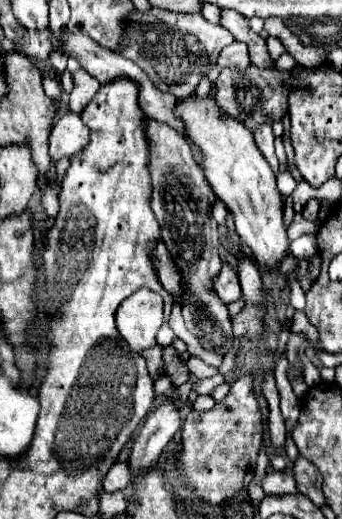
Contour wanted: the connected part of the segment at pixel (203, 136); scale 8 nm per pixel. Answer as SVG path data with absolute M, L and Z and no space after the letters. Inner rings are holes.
M196 94L180 100L176 116L184 120L190 140L202 150L206 180L210 182L214 194L234 214L236 232L252 250L252 260L262 272L278 272L290 252L290 240L284 224L284 196L276 186L276 174L258 154L250 130L232 118L222 118L212 98L200 100Z

